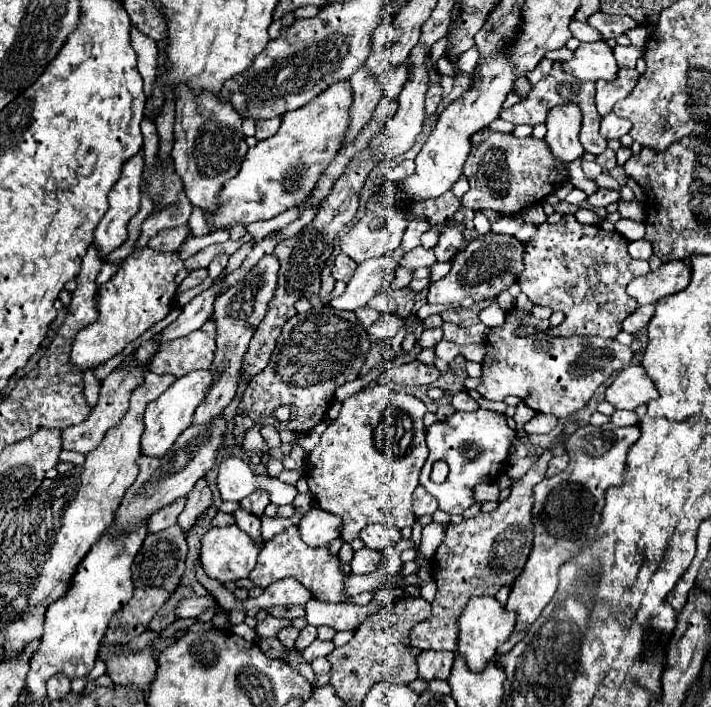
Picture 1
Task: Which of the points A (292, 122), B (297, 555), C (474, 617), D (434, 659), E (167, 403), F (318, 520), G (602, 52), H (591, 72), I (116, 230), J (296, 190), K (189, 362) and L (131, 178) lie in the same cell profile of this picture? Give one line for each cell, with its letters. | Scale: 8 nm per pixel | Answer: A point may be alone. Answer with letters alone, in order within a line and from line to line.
A J
B
C
D
E
F
G H
I L
K

